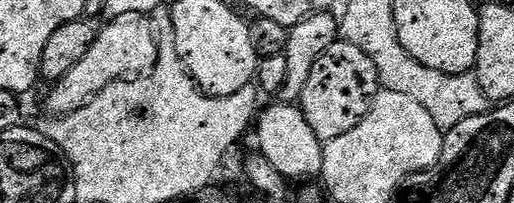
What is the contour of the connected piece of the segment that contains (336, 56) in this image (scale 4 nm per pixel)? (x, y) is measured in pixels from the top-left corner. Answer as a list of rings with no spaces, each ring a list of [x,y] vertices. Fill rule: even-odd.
[[[336,41],[317,57],[317,65],[313,65],[313,73],[309,73],[309,81],[305,81],[305,89],[297,101],[303,112],[305,121],[309,121],[309,129],[317,133],[323,142],[333,141],[333,137],[341,137],[353,129],[369,113],[373,101],[380,90],[377,67],[357,45],[349,45]]]

